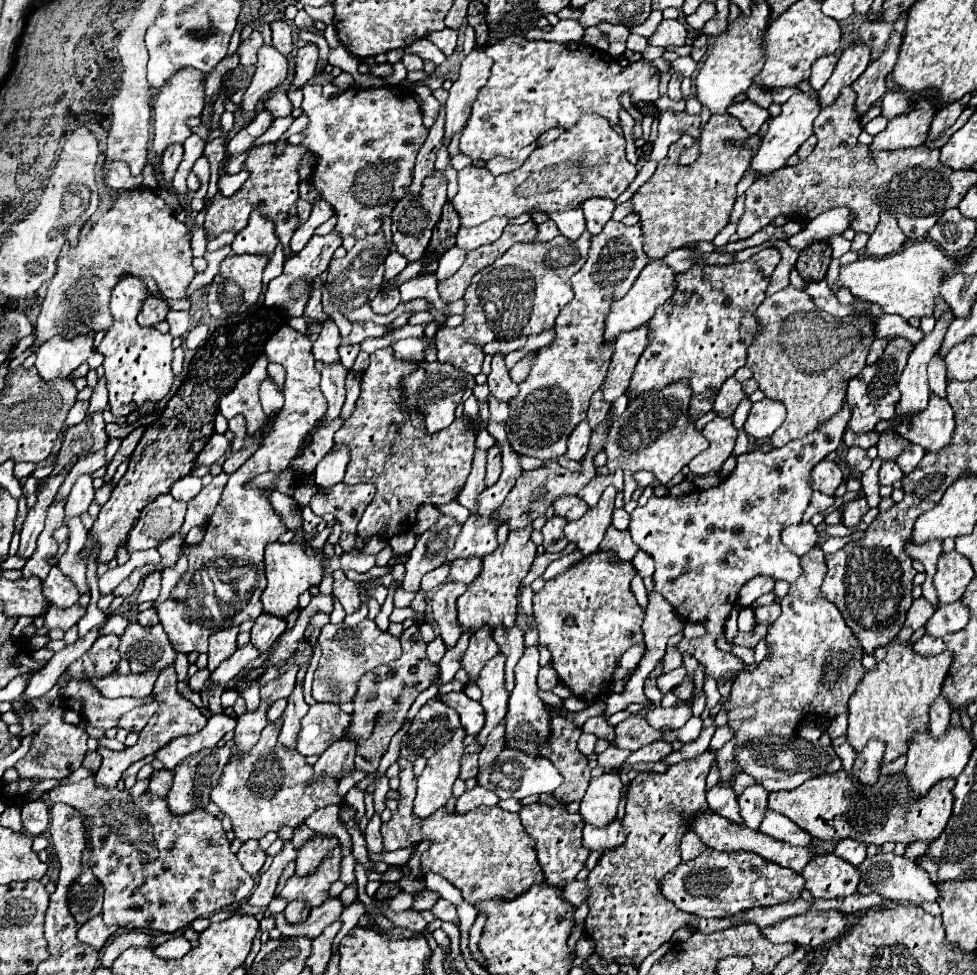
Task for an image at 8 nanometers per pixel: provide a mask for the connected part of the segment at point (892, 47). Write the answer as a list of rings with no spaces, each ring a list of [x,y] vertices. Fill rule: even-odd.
[[[895,32],[885,48],[885,52],[873,60],[867,70],[853,82],[853,90],[857,94],[857,100],[855,100],[855,110],[857,110],[857,116],[865,116],[869,112],[869,108],[887,92],[887,74],[893,70],[895,62],[897,62],[897,56],[899,56],[899,46],[901,46],[901,40],[903,36],[899,32]]]

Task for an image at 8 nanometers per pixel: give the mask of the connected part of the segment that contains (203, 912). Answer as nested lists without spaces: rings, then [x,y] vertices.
[[[85,778],[73,784],[63,784],[49,790],[51,802],[63,802],[75,808],[85,826],[85,838],[91,846],[89,866],[95,878],[105,888],[103,902],[103,920],[105,924],[115,924],[125,928],[127,924],[139,930],[151,932],[177,932],[191,924],[195,918],[209,918],[213,912],[219,912],[227,906],[241,904],[249,898],[255,882],[241,868],[235,854],[229,850],[227,834],[221,828],[221,820],[207,814],[203,808],[197,812],[171,816],[165,798],[143,792],[137,800],[129,790],[119,788],[101,788],[93,778]]]

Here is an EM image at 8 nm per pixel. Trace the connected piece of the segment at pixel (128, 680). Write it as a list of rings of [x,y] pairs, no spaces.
[[[147,670],[141,674],[119,674],[111,672],[105,678],[91,680],[91,684],[107,698],[121,698],[121,696],[131,696],[131,698],[147,698],[153,690],[153,684],[157,680],[157,670]]]

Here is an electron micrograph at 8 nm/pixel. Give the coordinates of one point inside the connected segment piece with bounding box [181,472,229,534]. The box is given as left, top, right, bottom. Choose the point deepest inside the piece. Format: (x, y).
(201, 507)

